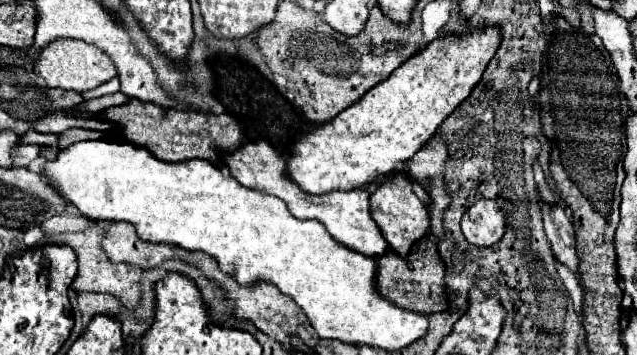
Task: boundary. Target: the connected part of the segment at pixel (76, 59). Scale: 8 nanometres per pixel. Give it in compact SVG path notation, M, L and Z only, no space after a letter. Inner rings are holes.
M57 38L41 50L33 72L39 78L43 78L47 82L47 86L51 86L51 88L85 92L85 90L93 90L93 88L105 84L109 78L113 78L115 76L115 66L113 66L111 60L107 60L107 56L99 48L95 48L95 46L91 46L83 40Z

